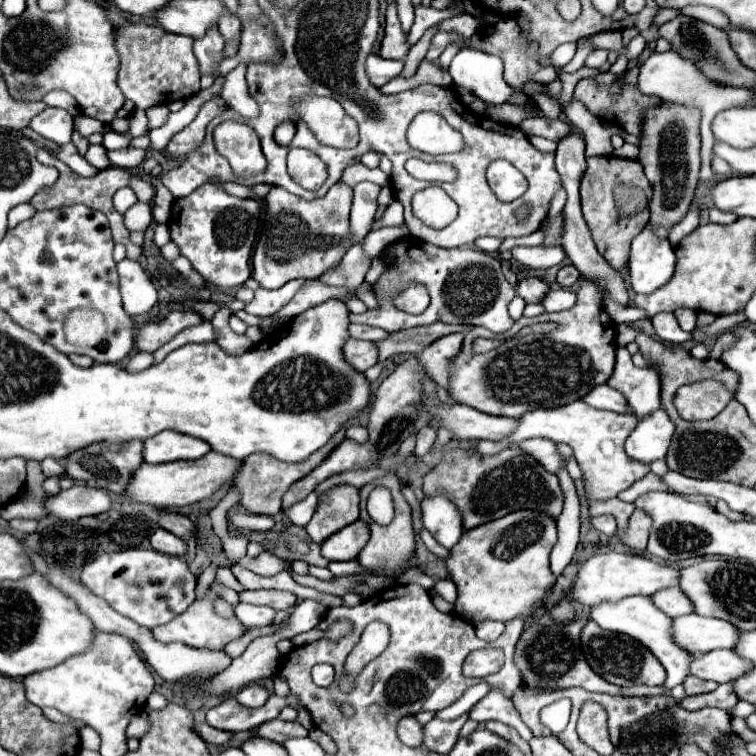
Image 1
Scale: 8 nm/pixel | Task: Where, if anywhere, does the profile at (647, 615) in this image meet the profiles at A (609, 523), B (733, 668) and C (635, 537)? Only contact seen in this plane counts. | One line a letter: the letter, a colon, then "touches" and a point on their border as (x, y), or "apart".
A: apart
B: touches (689, 665)
C: apart

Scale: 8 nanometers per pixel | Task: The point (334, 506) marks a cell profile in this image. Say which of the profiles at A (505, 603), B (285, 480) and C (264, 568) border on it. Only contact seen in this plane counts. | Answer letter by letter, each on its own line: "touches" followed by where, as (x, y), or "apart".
A: apart
B: apart
C: apart

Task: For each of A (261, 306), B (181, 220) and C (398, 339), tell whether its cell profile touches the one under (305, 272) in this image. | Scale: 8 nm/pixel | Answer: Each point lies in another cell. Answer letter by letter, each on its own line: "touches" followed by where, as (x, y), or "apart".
A: touches (283, 285)
B: touches (256, 238)
C: apart

